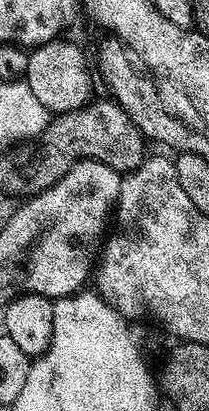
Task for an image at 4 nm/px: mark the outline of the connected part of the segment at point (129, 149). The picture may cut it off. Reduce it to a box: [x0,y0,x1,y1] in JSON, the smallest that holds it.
[45,99,148,173]

